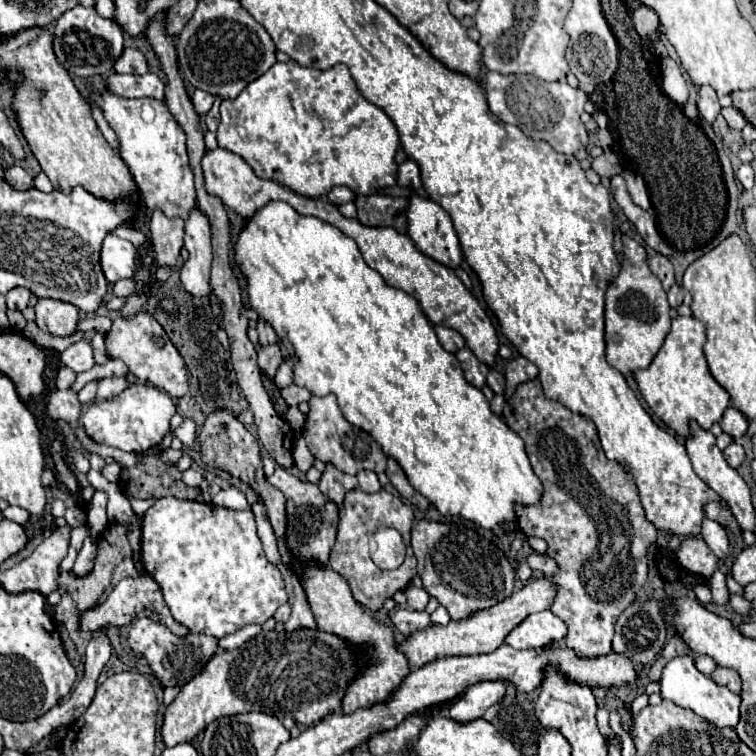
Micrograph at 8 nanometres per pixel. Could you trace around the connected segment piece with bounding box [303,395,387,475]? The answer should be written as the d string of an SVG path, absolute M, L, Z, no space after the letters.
M325 395L325 397L311 397L311 411L307 415L305 427L303 427L303 437L307 441L309 451L321 459L323 463L333 463L339 471L343 473L351 473L355 475L361 469L371 469L375 473L385 471L387 467L387 457L383 455L381 447L373 441L371 435L367 435L365 431L349 425L337 405L337 399L333 395Z

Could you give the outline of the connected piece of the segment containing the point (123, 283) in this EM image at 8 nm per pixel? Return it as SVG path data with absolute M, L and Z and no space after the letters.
M121 279L113 285L113 295L117 297L129 297L137 289L137 283L133 279Z

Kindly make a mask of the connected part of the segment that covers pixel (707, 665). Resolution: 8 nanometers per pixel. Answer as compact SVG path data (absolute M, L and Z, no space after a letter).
M695 655L695 667L705 673L705 675L711 675L715 671L715 661L709 657L709 655Z

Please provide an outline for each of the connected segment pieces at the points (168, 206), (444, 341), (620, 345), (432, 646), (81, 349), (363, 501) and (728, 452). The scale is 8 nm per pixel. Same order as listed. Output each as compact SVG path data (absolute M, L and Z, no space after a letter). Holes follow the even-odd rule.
M109 91L91 99L93 105L103 109L103 115L119 139L119 155L127 163L139 187L139 199L147 209L147 223L153 209L163 209L167 217L187 219L195 207L193 171L187 157L187 135L175 121L163 101L157 99L121 99Z
M435 325L435 333L439 337L439 343L445 351L449 353L455 353L459 351L461 347L465 347L465 339L451 327L445 327L445 325Z
M633 239L633 243L623 243L623 253L625 253L625 261L621 265L621 273L609 285L609 289L605 293L605 355L607 355L607 363L611 367L621 371L623 375L629 375L633 369L645 369L653 361L655 353L663 345L665 335L669 333L671 317L669 317L667 295L663 291L659 279L647 267L645 249Z
M549 577L535 579L527 583L523 589L501 601L499 605L479 611L471 615L467 621L451 621L449 625L431 625L425 631L417 631L411 635L405 643L399 643L397 649L403 651L409 659L411 669L419 669L425 663L437 659L437 657L447 657L447 655L479 655L479 653L493 653L501 643L505 643L505 637L519 625L523 619L531 613L545 611L553 605L557 595L557 585Z
M83 337L81 341L69 345L63 353L61 353L61 361L63 365L71 367L75 373L81 373L81 371L87 371L95 365L95 359L93 359L93 345L87 337Z
M351 489L345 495L345 501L343 501L343 505L339 509L337 541L335 541L333 549L331 549L329 565L349 581L353 597L363 607L367 607L371 611L381 609L381 605L383 605L385 599L389 599L395 591L405 589L407 581L417 575L417 559L415 559L415 553L411 549L411 543L409 543L409 533L411 533L413 521L415 521L413 507L409 503L405 503L403 499L387 493L385 489L381 489L377 493L363 493L361 489ZM381 525L395 527L401 533L401 537L403 537L403 541L407 545L405 563L399 569L395 569L395 571L383 571L383 569L379 569L371 561L371 557L369 557L369 539L377 531L377 527L381 527Z
M731 443L731 445L723 451L723 455L725 455L725 461L727 461L733 469L737 469L737 467L743 463L743 459L745 459L745 451L743 451L743 447L741 447L739 443Z

